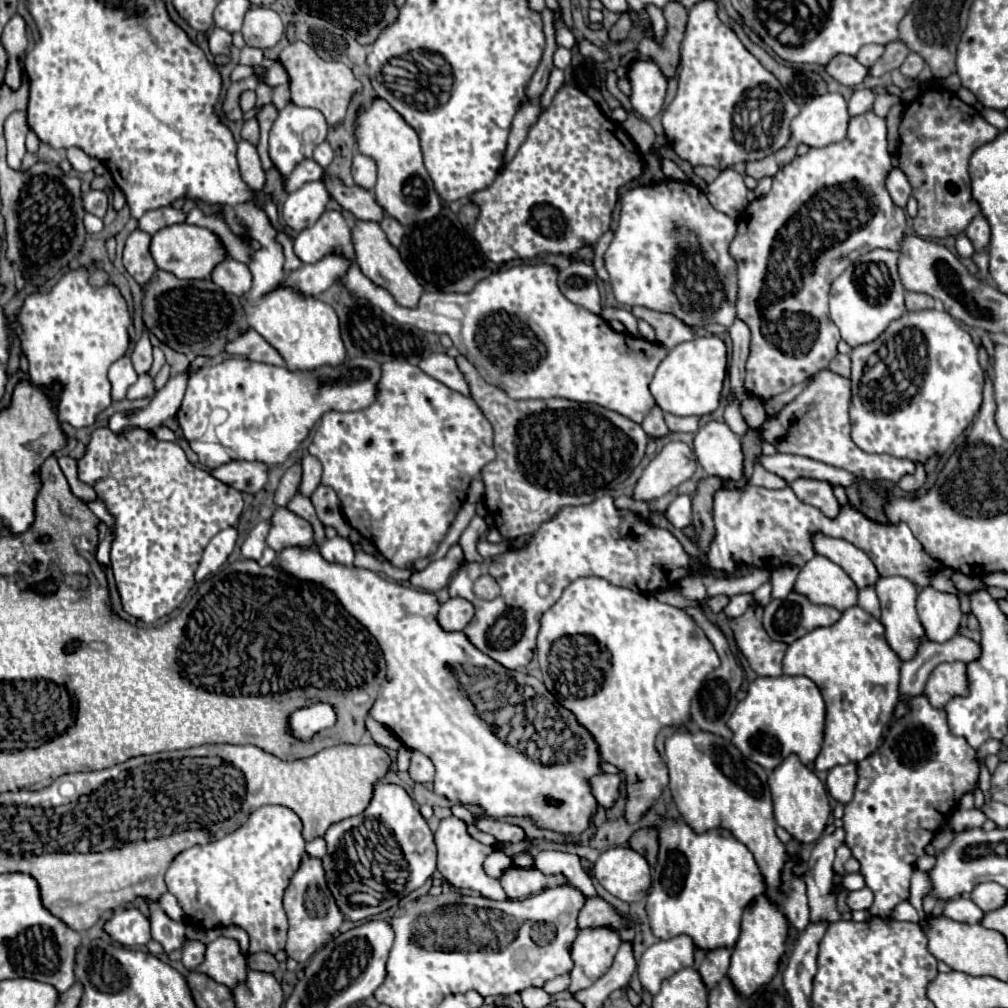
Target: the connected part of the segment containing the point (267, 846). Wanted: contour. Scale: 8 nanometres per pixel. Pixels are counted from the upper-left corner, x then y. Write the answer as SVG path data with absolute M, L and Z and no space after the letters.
M259 807L235 833L207 845L195 845L175 857L165 875L167 889L179 899L195 927L239 925L249 935L249 953L267 951L275 955L285 949L287 939L287 915L281 905L283 891L305 853L301 829L301 819L289 807Z

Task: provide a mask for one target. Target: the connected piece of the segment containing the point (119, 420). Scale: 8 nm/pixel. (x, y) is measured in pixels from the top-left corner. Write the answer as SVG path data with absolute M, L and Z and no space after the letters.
M187 371L177 373L175 377L169 379L169 383L161 391L155 393L155 397L143 409L115 413L109 419L109 429L113 433L121 433L127 427L137 427L137 429L145 429L145 431L153 433L157 427L161 427L161 423L165 419L169 419L177 413L187 381L189 381Z

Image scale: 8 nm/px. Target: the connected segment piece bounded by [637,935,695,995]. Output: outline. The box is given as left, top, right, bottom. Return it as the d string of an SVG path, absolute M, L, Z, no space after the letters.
M677 935L667 941L651 945L637 965L641 985L651 993L659 993L661 981L677 973L679 969L691 967L695 955L695 943L689 935Z

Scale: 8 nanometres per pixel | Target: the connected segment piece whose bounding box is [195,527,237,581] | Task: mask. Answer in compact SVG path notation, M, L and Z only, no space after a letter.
M233 527L217 533L211 539L211 543L205 547L201 563L199 563L197 571L195 571L195 579L201 581L209 573L217 571L227 561L227 557L231 555L231 551L235 547L235 541L237 541L237 529L233 529Z

